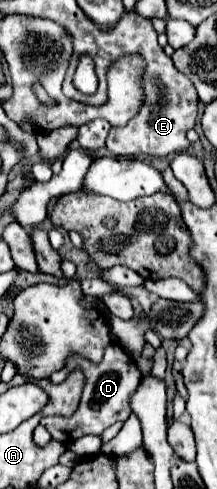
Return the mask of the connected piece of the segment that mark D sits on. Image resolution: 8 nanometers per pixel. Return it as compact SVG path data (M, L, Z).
M109 344L105 348L103 360L99 364L91 364L91 360L83 360L83 356L69 356L64 367L50 376L51 382L58 384L65 380L70 367L81 368L85 372L87 382L85 382L85 390L81 396L81 404L73 416L69 416L69 418L49 416L49 418L41 420L41 426L45 426L55 440L59 440L61 444L67 444L85 434L101 434L111 424L115 424L119 420L125 422L129 418L131 408L129 408L127 400L131 400L131 392L135 392L135 388L139 386L141 374L137 370L135 360L131 360L131 356L127 356L127 352L119 344Z

